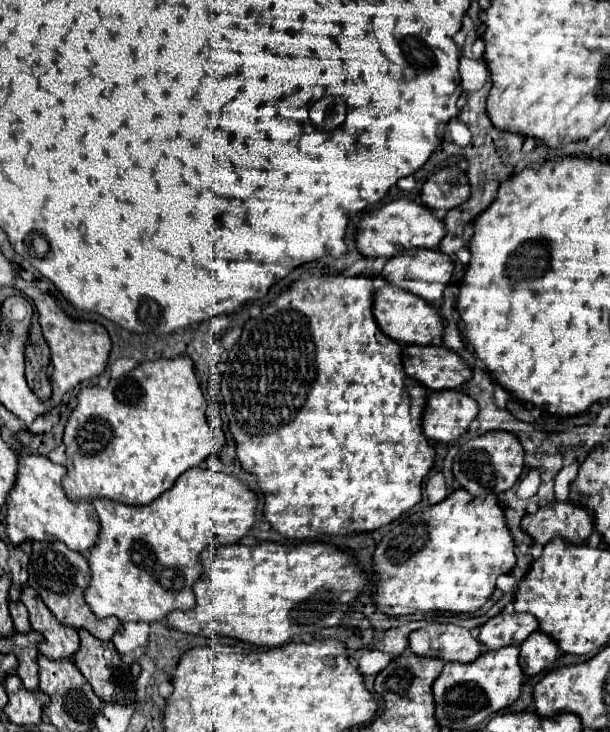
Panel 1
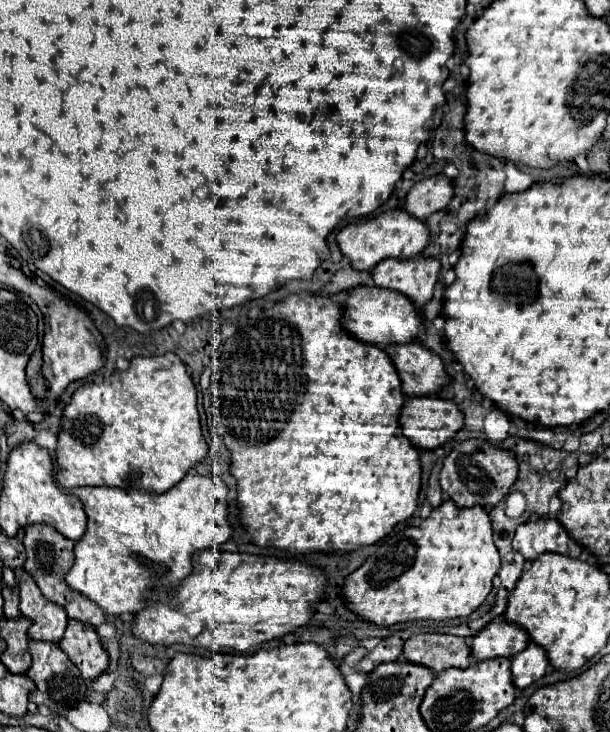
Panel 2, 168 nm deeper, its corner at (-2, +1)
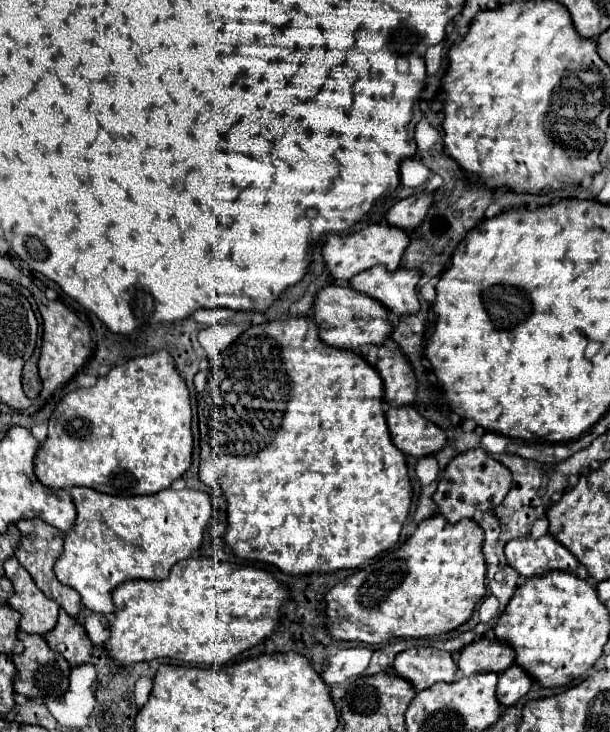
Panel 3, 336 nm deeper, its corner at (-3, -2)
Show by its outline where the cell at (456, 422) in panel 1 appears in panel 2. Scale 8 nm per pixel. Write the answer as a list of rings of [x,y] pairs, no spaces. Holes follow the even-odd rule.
[[[435,396],[407,398],[399,416],[399,426],[415,448],[433,450],[461,430],[463,414],[451,400]]]

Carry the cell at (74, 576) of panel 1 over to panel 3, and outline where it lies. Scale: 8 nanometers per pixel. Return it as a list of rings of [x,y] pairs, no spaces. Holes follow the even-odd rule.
[[[32,519],[32,521],[18,521],[16,527],[20,529],[22,533],[22,539],[20,539],[20,545],[18,549],[14,551],[16,559],[22,563],[22,567],[32,575],[34,583],[38,585],[38,589],[48,597],[48,599],[54,599],[70,617],[76,617],[78,613],[82,613],[82,599],[78,595],[78,591],[74,591],[72,587],[68,585],[62,585],[56,575],[54,575],[54,563],[58,561],[56,557],[62,555],[62,547],[64,547],[64,533],[58,531],[56,527],[44,523],[42,519]]]

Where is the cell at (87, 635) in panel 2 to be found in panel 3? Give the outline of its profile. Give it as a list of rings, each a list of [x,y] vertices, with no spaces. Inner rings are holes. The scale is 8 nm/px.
[[[60,609],[58,625],[52,629],[52,633],[46,635],[46,641],[70,663],[70,667],[80,667],[92,659],[94,645],[84,625],[72,619],[64,609]]]

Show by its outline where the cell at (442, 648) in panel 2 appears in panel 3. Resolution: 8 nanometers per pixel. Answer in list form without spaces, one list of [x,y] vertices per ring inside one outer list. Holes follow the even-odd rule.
[[[412,647],[396,655],[394,669],[400,677],[408,679],[416,691],[432,687],[440,681],[460,679],[462,671],[456,665],[456,659],[448,651],[434,647]]]

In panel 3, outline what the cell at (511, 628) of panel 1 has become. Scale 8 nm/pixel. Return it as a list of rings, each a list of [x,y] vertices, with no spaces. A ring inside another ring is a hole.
[[[480,637],[460,651],[458,667],[464,675],[474,675],[484,671],[502,673],[514,663],[514,659],[516,659],[516,651],[508,647],[508,643]]]

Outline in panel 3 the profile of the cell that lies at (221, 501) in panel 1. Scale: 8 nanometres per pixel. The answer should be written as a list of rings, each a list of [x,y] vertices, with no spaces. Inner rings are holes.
[[[88,487],[70,491],[78,509],[76,525],[64,537],[64,553],[54,571],[60,583],[76,589],[86,609],[108,615],[116,611],[112,591],[132,579],[166,579],[180,559],[204,543],[214,507],[206,491],[164,489],[142,497],[116,497]]]

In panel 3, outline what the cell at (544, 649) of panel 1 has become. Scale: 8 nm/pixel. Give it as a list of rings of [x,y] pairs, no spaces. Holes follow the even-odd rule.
[[[512,665],[508,667],[508,671],[504,671],[500,675],[500,683],[498,683],[498,699],[502,705],[514,705],[520,697],[524,697],[530,687],[532,687],[534,679],[528,677],[526,671],[522,671],[520,665]]]

